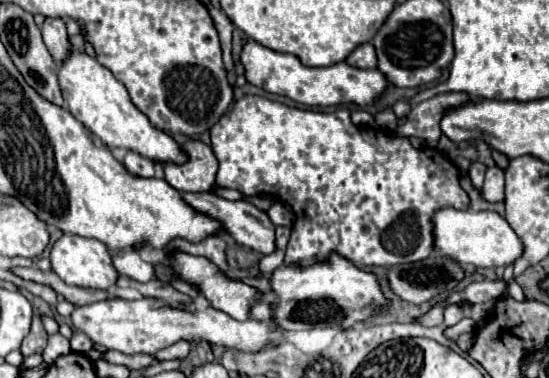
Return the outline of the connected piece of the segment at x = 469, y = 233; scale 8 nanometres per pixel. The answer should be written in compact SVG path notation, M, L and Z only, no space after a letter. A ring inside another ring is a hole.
M438 210L434 216L434 236L436 250L444 256L456 258L460 264L472 264L476 268L498 268L514 264L522 252L524 244L504 216L496 212L474 212L474 210Z

